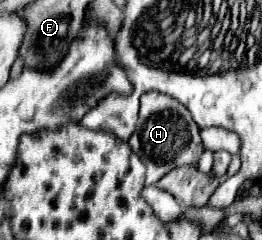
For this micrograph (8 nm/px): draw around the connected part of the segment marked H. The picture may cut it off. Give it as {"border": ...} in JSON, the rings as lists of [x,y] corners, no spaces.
{"border":[[[148,92],[140,98],[140,118],[134,134],[128,140],[132,152],[146,164],[146,186],[156,184],[164,174],[180,164],[196,164],[204,152],[200,140],[200,128],[194,122],[188,108],[184,108],[172,96],[160,92]]]}

